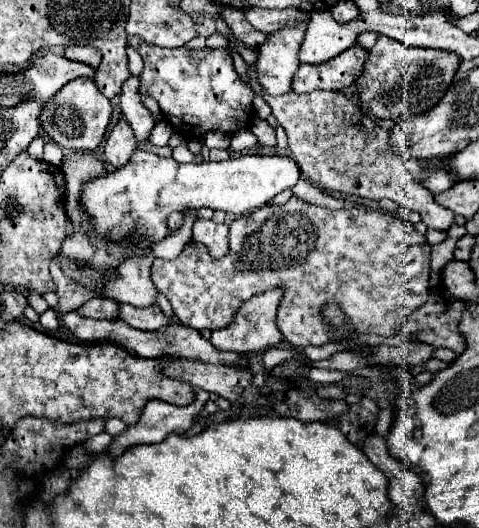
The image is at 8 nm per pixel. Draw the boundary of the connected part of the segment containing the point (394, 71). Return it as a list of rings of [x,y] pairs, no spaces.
[[[378,36],[374,48],[368,52],[364,70],[356,80],[356,92],[364,106],[364,112],[372,112],[376,118],[390,118],[390,120],[404,120],[412,114],[424,114],[434,108],[450,86],[450,78],[454,78],[460,66],[460,58],[452,52],[436,52],[432,48],[404,48],[398,40],[388,36]]]

